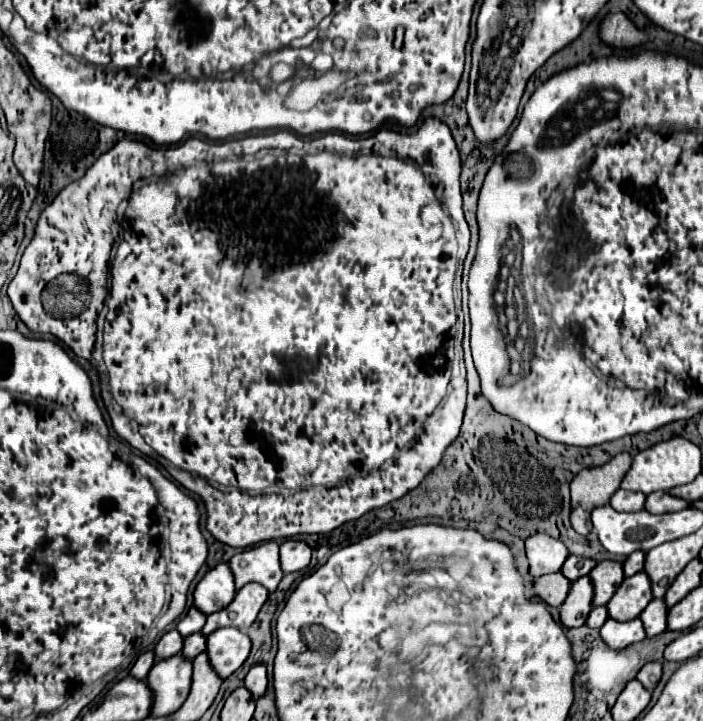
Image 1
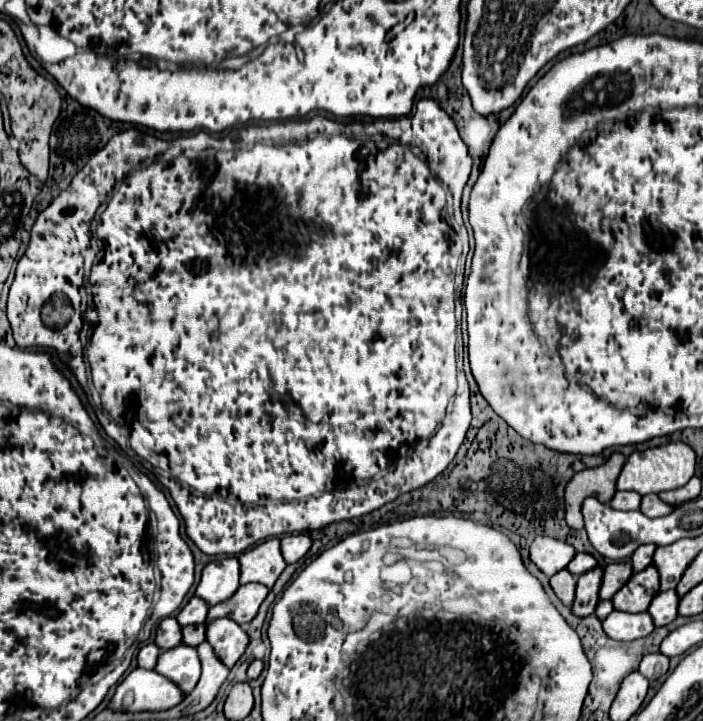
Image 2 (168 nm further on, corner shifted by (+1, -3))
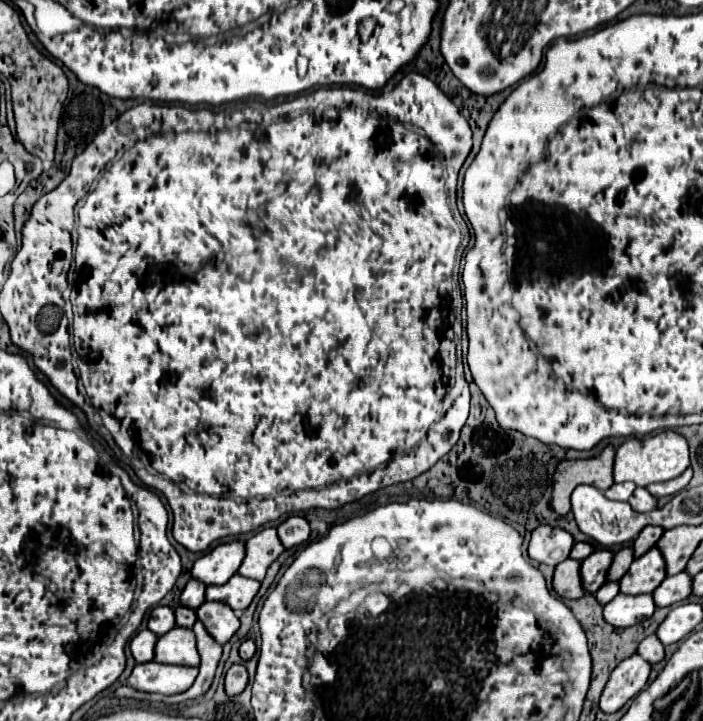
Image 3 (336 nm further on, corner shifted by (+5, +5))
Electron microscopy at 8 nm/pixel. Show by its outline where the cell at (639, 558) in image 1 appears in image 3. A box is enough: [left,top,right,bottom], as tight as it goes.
[634,526,664,558]

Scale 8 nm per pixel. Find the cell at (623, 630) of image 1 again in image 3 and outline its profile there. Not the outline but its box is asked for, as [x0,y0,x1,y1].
[604,594,656,628]

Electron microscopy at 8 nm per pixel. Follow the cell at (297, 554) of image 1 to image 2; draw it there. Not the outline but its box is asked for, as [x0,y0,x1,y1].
[282,534,312,564]

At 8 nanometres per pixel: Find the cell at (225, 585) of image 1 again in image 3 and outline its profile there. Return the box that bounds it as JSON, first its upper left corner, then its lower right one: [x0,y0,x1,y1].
[192,540,244,586]

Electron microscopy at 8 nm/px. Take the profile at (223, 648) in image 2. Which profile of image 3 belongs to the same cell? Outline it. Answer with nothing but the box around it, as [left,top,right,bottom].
[196,602,240,644]

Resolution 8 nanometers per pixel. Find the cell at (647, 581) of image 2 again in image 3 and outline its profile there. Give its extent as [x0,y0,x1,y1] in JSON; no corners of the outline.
[620,546,666,594]

